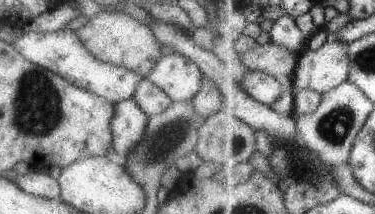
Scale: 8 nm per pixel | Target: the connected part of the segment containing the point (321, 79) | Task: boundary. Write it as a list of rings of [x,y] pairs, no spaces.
[[[328,33],[326,42],[319,49],[315,51],[304,49],[301,52],[290,86],[293,91],[311,88],[322,94],[327,93],[349,80],[350,63],[349,44],[339,41],[336,33]]]

